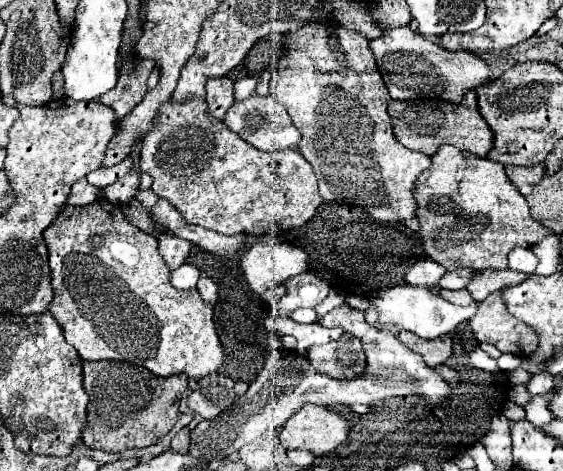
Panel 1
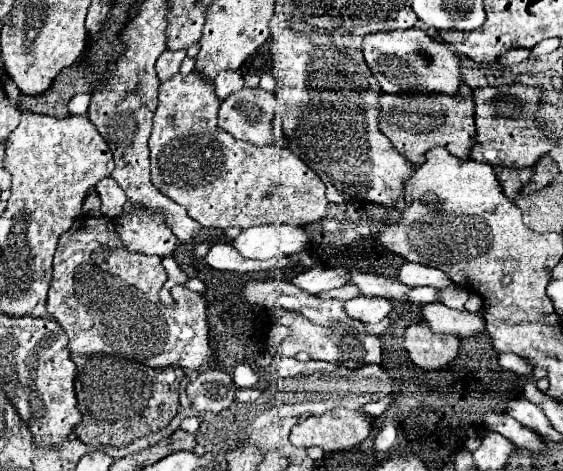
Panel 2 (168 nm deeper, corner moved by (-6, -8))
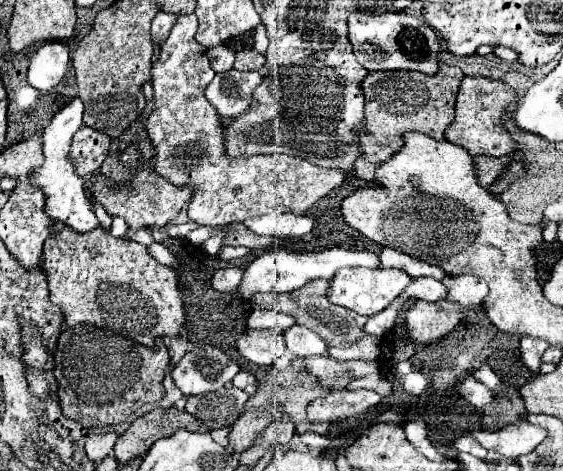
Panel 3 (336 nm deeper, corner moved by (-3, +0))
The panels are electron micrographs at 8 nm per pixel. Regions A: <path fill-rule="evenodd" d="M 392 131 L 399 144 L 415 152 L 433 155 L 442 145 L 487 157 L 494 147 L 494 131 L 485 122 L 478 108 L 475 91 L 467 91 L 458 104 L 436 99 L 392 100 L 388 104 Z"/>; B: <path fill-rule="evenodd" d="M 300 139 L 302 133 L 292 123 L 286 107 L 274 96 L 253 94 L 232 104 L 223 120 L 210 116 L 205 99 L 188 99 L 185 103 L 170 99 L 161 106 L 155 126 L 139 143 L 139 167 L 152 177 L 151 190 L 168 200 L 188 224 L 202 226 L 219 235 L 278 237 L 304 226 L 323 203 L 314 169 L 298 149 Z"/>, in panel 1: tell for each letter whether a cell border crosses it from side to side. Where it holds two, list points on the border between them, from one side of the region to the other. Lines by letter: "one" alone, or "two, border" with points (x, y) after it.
A: one
B: two, border (223, 120), (222, 122), (229, 129), (259, 150), (297, 149)

